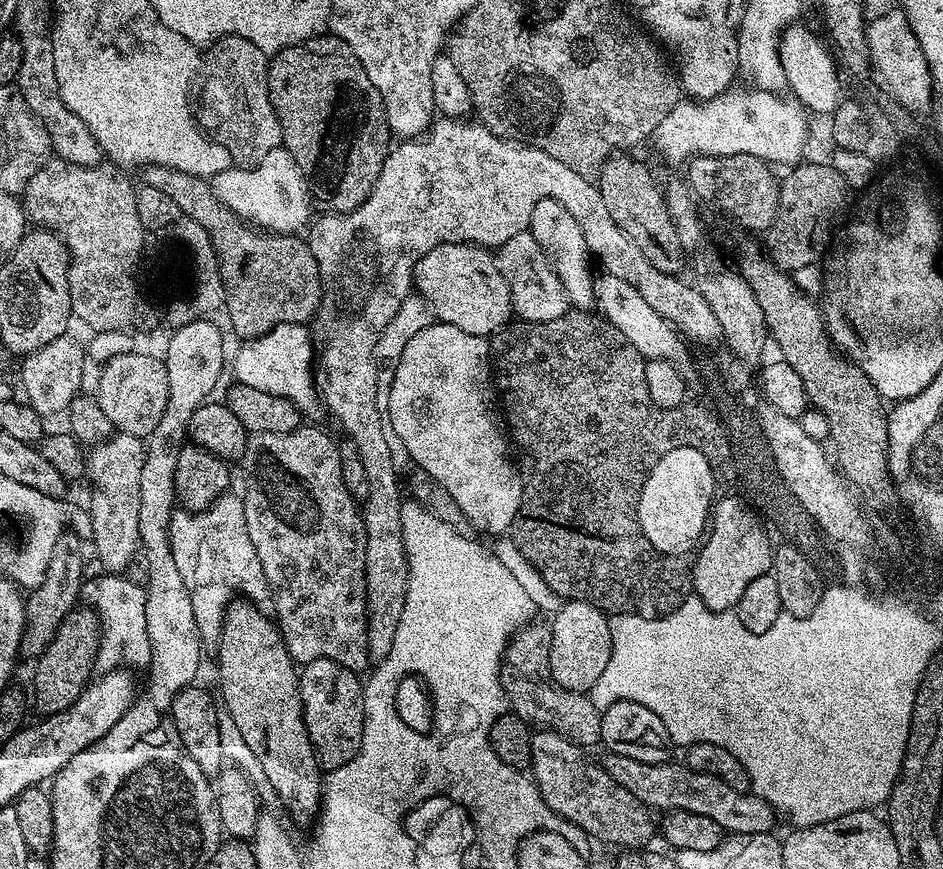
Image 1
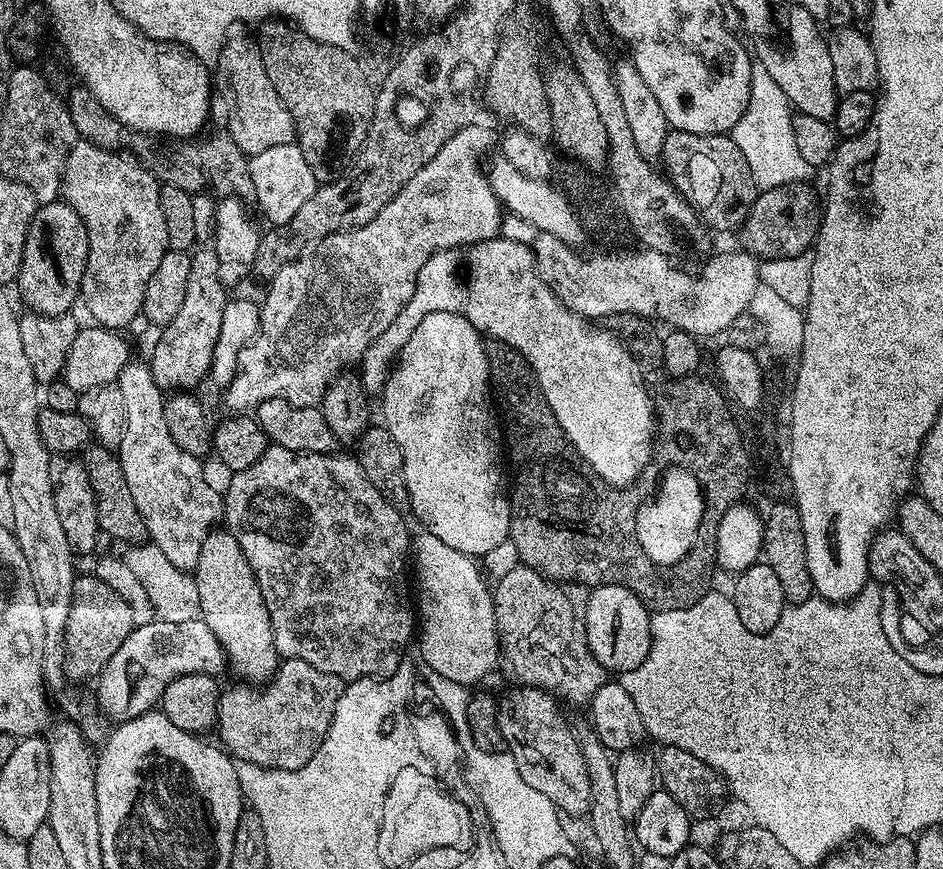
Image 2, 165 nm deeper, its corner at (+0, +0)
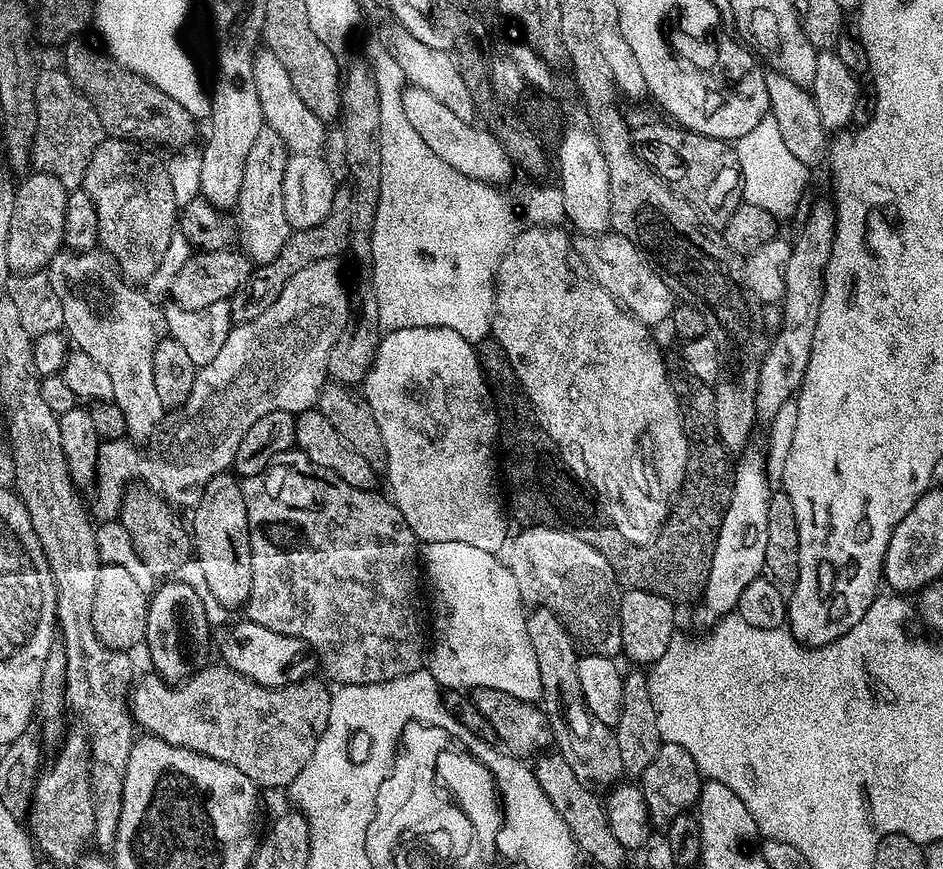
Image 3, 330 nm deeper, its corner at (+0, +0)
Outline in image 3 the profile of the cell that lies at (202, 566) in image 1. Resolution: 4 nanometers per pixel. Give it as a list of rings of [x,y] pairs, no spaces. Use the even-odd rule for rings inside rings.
[[[61,250],[48,263],[46,271],[58,302],[62,302],[67,339],[110,374],[114,389],[111,403],[122,410],[127,435],[136,442],[147,441],[166,415],[162,398],[158,398],[158,389],[154,387],[152,355],[158,333],[147,294],[125,280],[118,265],[103,250]]]

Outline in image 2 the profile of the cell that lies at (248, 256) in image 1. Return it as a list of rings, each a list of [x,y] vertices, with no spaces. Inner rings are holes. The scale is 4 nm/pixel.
[[[76,86],[76,89],[69,96],[66,96],[66,103],[70,118],[74,122],[74,130],[79,139],[90,142],[99,148],[123,150],[127,155],[135,156],[145,168],[149,168],[156,175],[156,179],[160,181],[161,185],[178,186],[178,190],[189,194],[200,194],[205,189],[213,188],[213,190],[208,190],[211,190],[220,198],[236,197],[245,202],[253,199],[254,182],[250,178],[250,170],[248,169],[249,157],[245,156],[238,146],[238,142],[234,142],[234,138],[228,135],[227,131],[220,130],[220,132],[214,133],[213,136],[205,135],[203,138],[161,138],[152,135],[151,132],[134,132],[122,122],[118,122],[118,118],[110,115],[102,106],[102,102],[93,98],[87,88],[83,86]]]

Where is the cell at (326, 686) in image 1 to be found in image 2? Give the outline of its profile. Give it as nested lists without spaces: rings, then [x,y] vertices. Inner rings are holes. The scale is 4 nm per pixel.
[[[301,660],[279,661],[277,670],[271,680],[263,687],[236,686],[225,691],[220,698],[220,709],[216,715],[216,728],[220,732],[219,743],[237,761],[256,764],[260,768],[277,768],[278,770],[298,770],[314,758],[318,746],[326,738],[330,730],[330,722],[334,718],[334,710],[338,706],[338,698],[344,693],[345,681],[334,678],[334,674],[326,674],[310,662]]]

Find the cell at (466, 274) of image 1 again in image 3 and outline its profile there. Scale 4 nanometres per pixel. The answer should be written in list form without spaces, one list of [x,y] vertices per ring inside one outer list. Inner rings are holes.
[[[533,226],[520,231],[516,241],[512,243],[512,249],[502,258],[496,271],[496,305],[492,311],[491,335],[502,346],[502,350],[506,350],[506,358],[510,358],[516,370],[519,387],[524,387],[523,395],[536,400],[538,411],[544,415],[544,425],[552,431],[554,440],[560,443],[562,456],[567,458],[570,470],[574,474],[585,476],[586,482],[591,482],[594,490],[602,493],[602,502],[608,507],[608,512],[616,516],[618,530],[624,532],[628,542],[649,541],[652,536],[656,536],[660,520],[664,520],[668,495],[672,488],[676,488],[676,484],[680,484],[680,472],[684,468],[684,436],[680,436],[680,423],[676,421],[676,401],[670,391],[666,356],[665,353],[660,353],[660,348],[652,337],[653,329],[649,325],[634,319],[631,312],[621,308],[620,303],[606,289],[579,267],[572,268],[574,248],[570,240],[568,244],[568,236],[564,230],[560,226]]]

